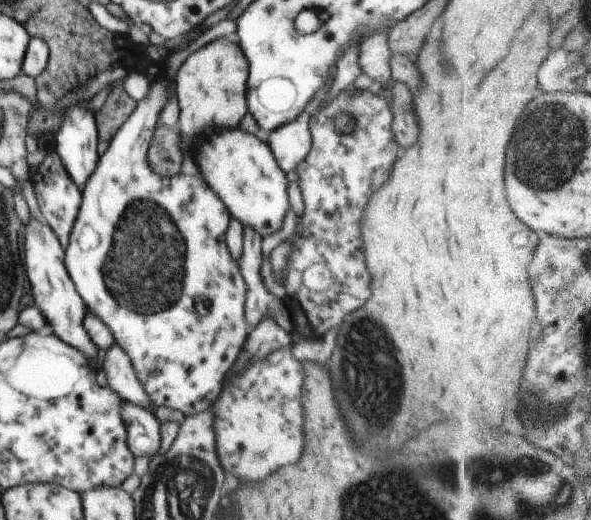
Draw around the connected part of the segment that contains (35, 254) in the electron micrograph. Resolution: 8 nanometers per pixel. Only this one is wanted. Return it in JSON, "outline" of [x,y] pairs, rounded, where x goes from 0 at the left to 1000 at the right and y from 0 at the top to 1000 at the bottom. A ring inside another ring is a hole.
{"outline":[[[54,419],[46,431],[39,431],[36,454],[41,454],[39,508],[52,546],[52,562],[58,585],[76,608],[80,625],[86,627],[90,642],[107,658],[130,669],[137,681],[151,688],[154,712],[161,719],[164,708],[164,685],[168,671],[154,658],[147,637],[142,635],[144,585],[137,569],[130,565],[124,538],[113,527],[110,515],[110,483],[100,469],[100,460],[85,435],[74,433],[68,423]]]}

